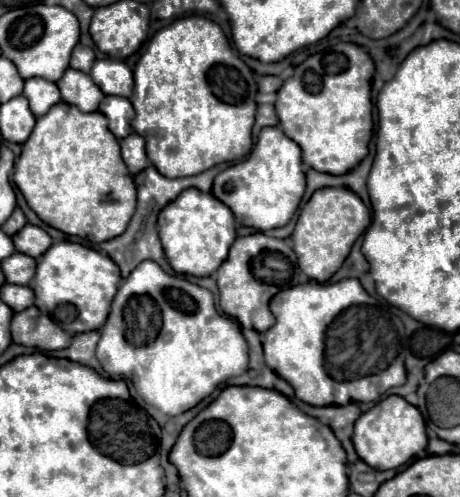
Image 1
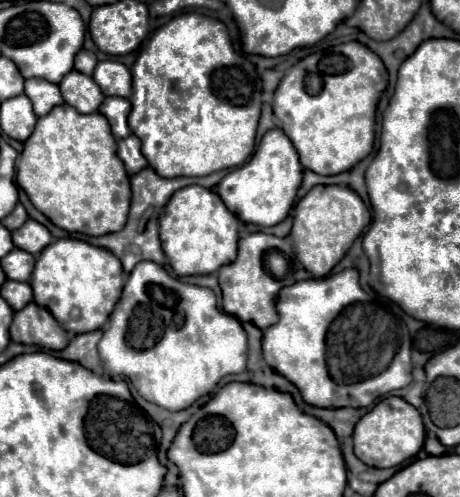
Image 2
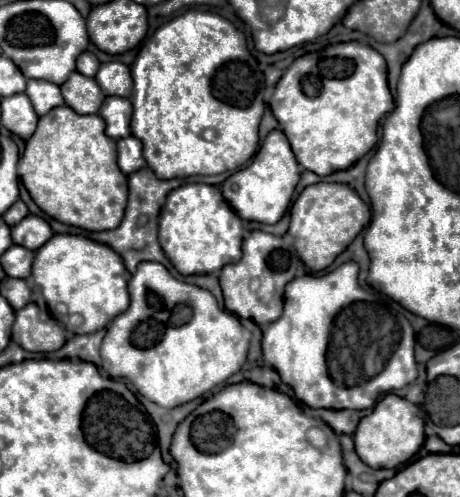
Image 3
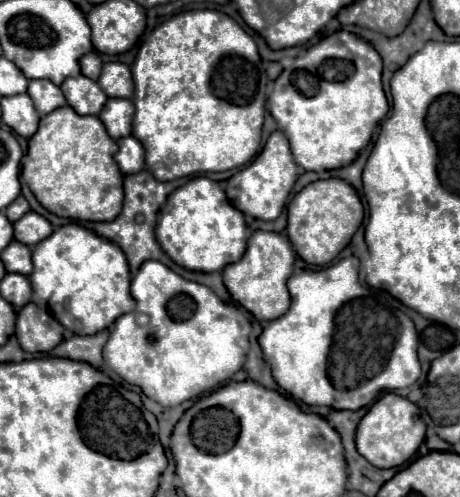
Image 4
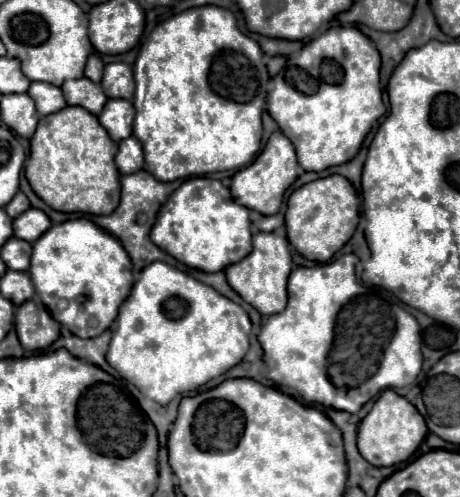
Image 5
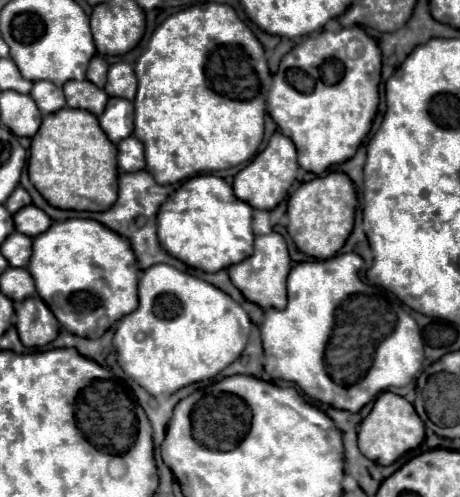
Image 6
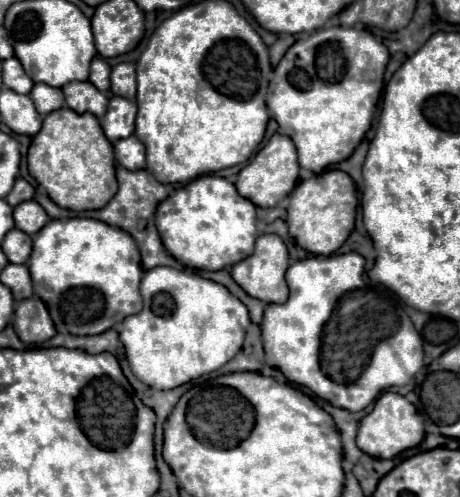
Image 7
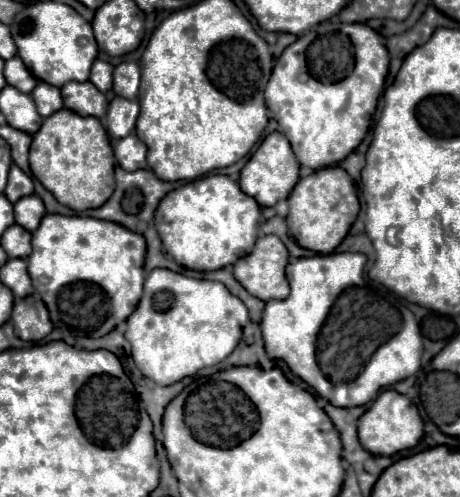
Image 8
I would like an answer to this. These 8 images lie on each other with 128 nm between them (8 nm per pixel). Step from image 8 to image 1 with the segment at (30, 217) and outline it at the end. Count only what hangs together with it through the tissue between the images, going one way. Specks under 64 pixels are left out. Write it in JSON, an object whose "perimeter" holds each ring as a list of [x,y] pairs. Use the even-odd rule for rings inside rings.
{"perimeter":[[[26,224],[16,236],[12,236],[12,242],[18,252],[32,258],[40,258],[52,246],[52,238],[42,228],[32,224]]]}

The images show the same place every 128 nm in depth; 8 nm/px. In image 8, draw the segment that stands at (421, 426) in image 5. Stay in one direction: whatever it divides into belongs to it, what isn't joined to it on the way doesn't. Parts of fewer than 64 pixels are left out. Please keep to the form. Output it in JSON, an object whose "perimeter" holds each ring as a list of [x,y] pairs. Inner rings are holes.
{"perimeter":[[[384,390],[374,400],[370,410],[366,410],[358,420],[360,444],[374,456],[392,456],[400,450],[414,448],[422,436],[424,436],[424,424],[418,414],[418,408],[396,390]]]}

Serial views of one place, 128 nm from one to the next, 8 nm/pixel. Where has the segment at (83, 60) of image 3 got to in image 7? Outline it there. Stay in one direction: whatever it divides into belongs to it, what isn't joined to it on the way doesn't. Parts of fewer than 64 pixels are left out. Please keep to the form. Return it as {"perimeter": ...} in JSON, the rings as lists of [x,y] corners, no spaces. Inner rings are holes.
{"perimeter":[[[94,58],[92,60],[92,68],[90,68],[90,78],[88,78],[96,88],[100,88],[100,92],[108,92],[110,88],[110,66],[102,60],[102,58]]]}

